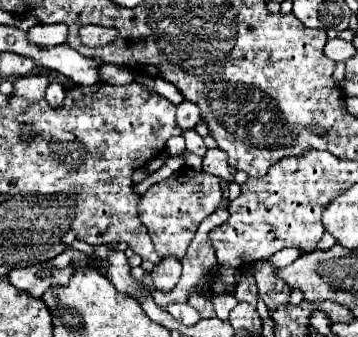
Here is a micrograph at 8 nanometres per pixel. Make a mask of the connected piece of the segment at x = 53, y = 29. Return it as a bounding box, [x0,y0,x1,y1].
[28,24,68,48]

